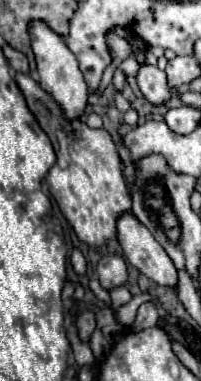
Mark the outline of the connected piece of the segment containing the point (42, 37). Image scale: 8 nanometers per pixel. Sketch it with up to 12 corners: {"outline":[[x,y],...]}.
{"outline":[[31,23],[39,85],[67,121],[87,107],[89,87],[65,41]]}

